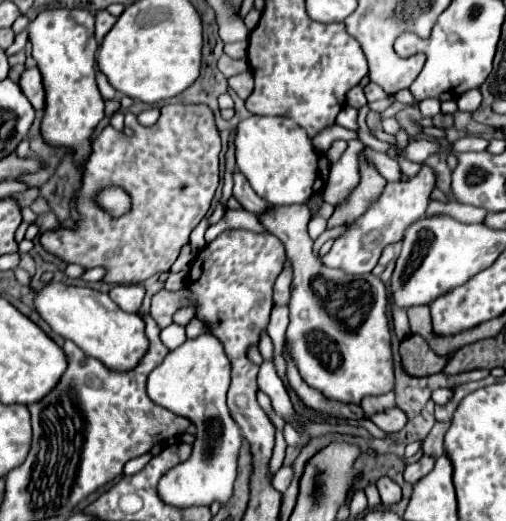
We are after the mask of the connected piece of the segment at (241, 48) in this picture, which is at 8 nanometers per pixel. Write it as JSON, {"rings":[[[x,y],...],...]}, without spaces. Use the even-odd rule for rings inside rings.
{"rings":[[[249,37],[245,41],[233,41],[233,43],[224,43],[224,53],[233,59],[245,58],[249,46]]]}

